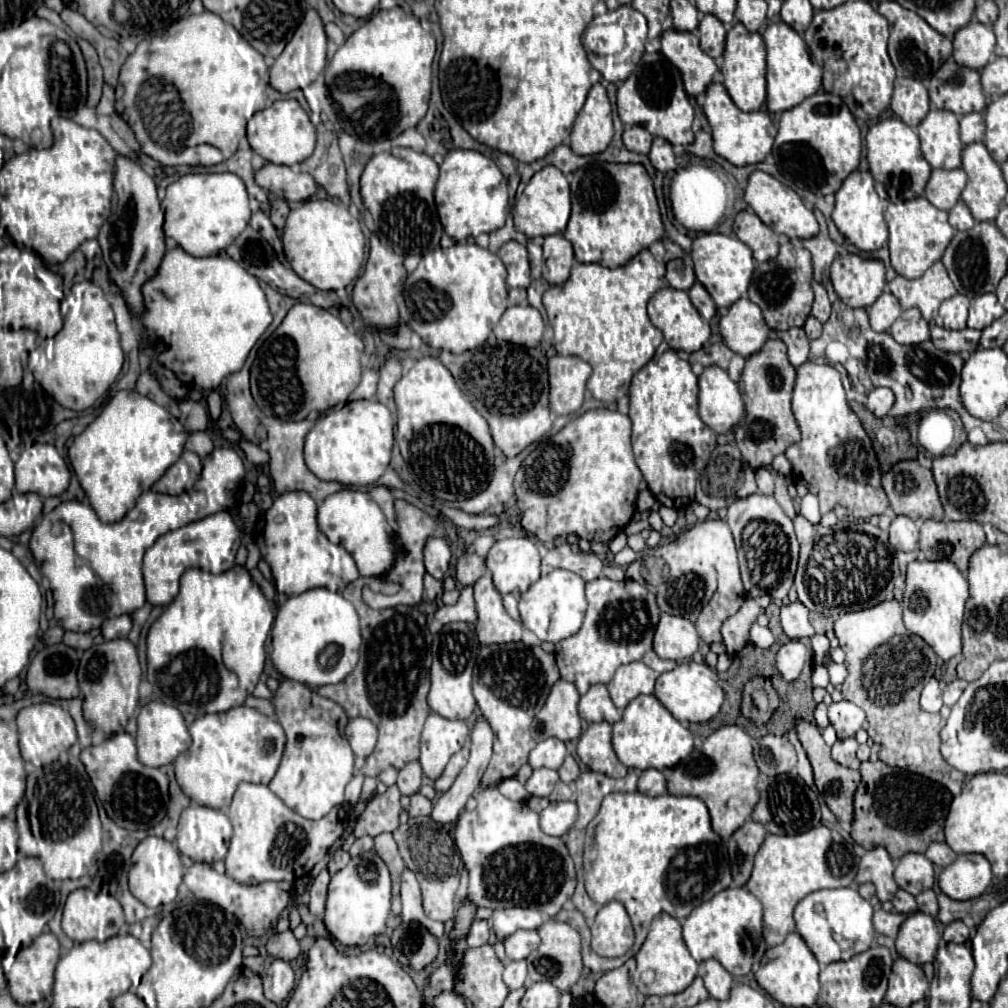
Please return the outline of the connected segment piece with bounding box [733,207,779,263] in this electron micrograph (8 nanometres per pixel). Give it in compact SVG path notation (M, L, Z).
M751 207L743 209L737 213L735 223L733 223L733 233L751 247L753 259L763 263L769 259L775 259L779 253L779 243L777 235L773 233L771 227L767 227Z

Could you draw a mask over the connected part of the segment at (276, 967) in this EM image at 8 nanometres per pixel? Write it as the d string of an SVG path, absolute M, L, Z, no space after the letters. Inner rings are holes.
M275 959L263 975L265 997L269 1001L281 1005L289 997L289 993L293 991L293 985L295 985L295 975L293 975L291 965L281 959Z

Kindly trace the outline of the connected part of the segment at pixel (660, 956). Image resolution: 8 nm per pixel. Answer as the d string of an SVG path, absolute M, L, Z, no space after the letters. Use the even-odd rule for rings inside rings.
M657 915L651 923L649 935L645 943L641 945L637 959L637 971L633 975L633 983L643 995L669 995L669 993L681 993L685 987L691 985L691 981L697 975L697 961L691 957L683 937L681 937L681 923L671 915Z

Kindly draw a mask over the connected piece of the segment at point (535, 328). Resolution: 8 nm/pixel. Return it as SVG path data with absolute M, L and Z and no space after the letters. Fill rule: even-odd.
M513 305L507 307L499 323L493 327L497 339L505 339L507 343L537 347L543 337L543 317L531 305Z

